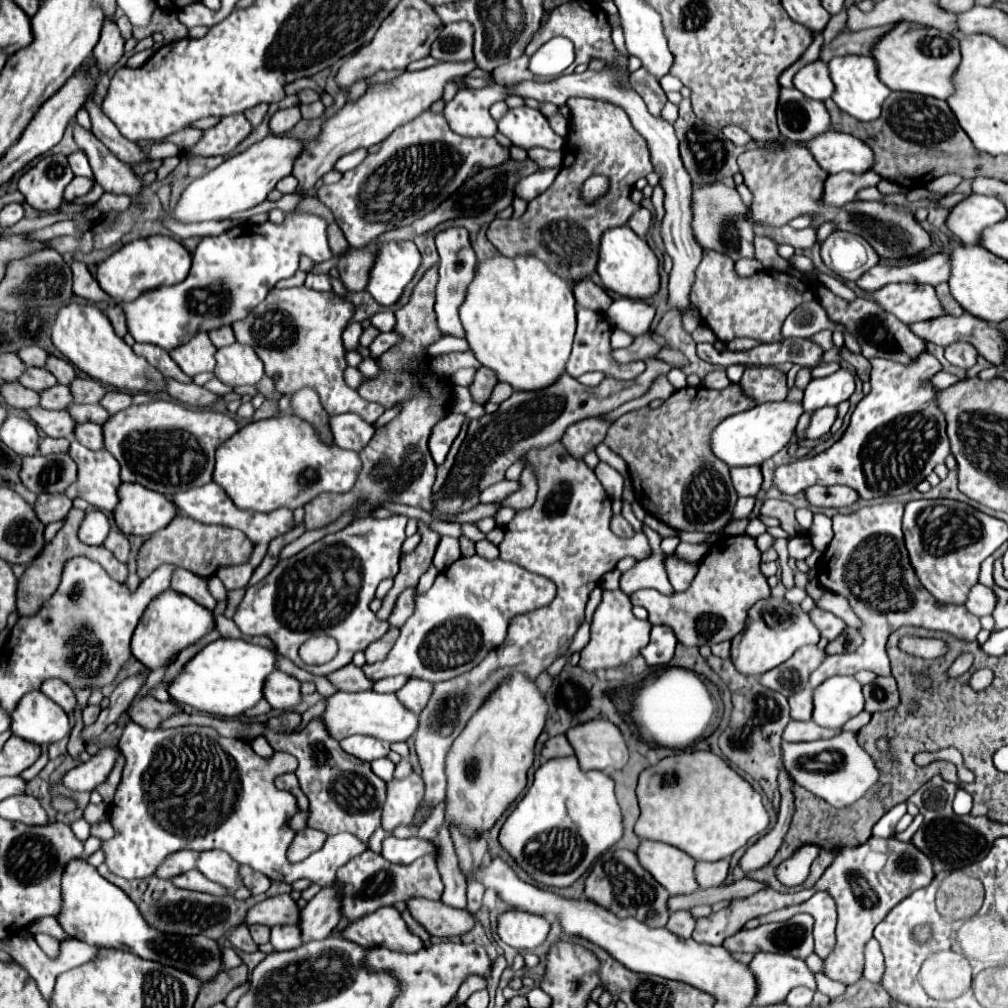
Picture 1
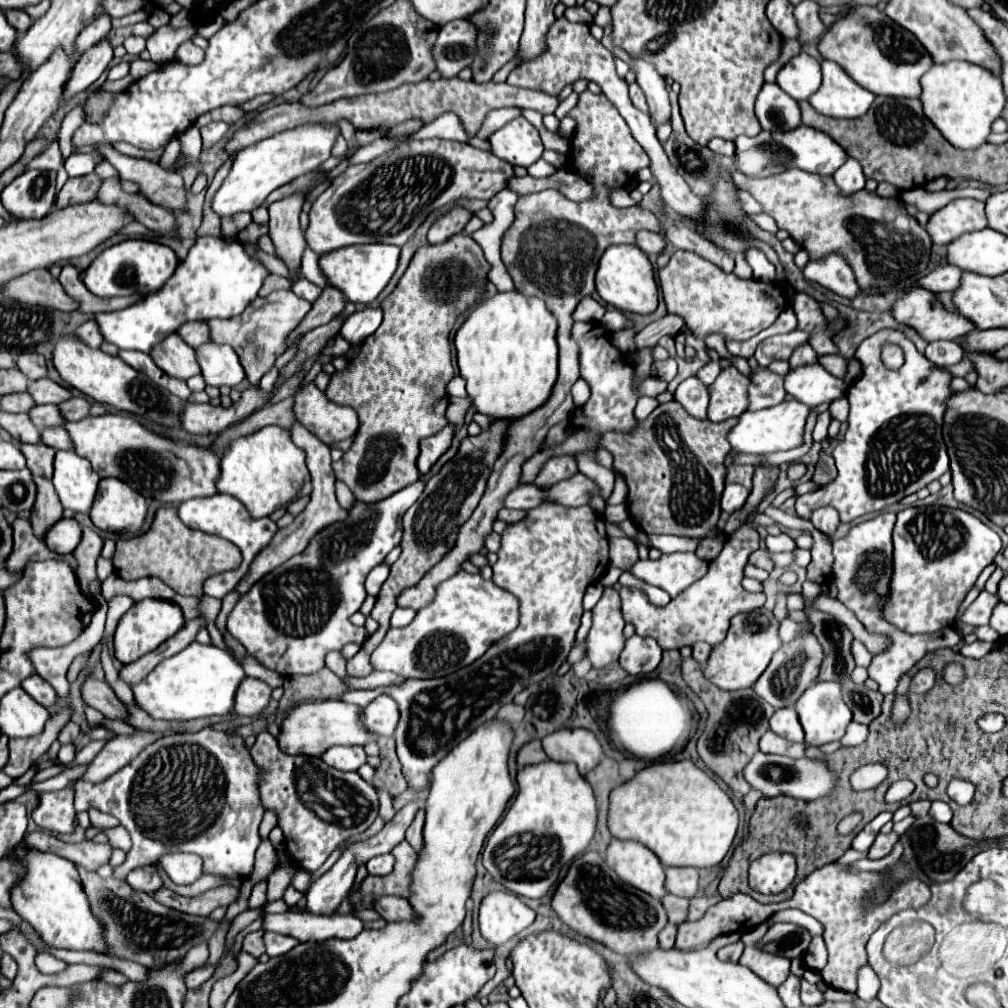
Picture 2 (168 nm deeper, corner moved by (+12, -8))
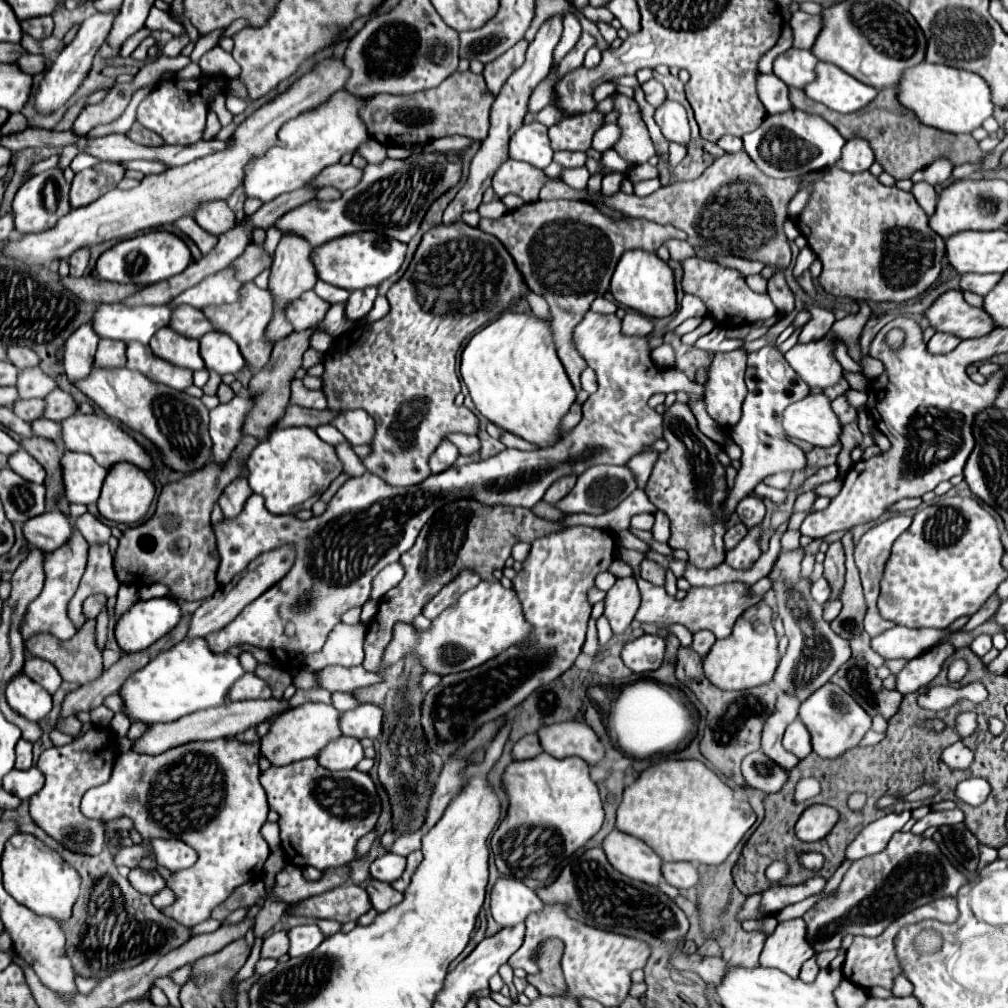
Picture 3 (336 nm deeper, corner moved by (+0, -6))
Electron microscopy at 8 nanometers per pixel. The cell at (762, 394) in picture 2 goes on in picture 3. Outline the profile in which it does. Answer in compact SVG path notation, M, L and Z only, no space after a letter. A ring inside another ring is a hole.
M764 346L758 352L748 354L748 368L746 368L746 386L748 396L742 406L742 418L740 422L730 430L730 438L742 448L742 466L736 474L734 488L728 490L726 500L722 504L722 520L728 520L738 502L746 496L750 496L758 482L762 482L766 476L772 476L776 472L798 472L806 466L806 454L796 446L790 436L786 436L786 430L782 428L782 414L786 406L790 406L796 400L802 400L810 394L810 386L790 368L786 358L778 352L776 346Z

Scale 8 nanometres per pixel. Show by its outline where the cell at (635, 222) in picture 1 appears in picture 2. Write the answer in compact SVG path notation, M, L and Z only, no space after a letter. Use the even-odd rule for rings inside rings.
M640 230L636 232L636 246L640 246L640 250L644 250L646 254L658 254L664 248L664 240L650 230Z

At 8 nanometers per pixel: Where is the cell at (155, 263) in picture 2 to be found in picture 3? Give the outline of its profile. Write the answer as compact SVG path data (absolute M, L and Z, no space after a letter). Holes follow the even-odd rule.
M152 230L146 234L138 234L134 238L126 238L116 242L112 248L108 248L96 262L96 272L102 280L120 282L120 284L142 284L150 286L160 280L166 280L170 276L180 274L190 264L192 256L188 246L182 238L178 238L172 232L164 230Z

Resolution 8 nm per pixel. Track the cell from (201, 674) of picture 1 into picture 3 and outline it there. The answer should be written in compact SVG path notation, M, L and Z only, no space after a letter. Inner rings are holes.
M186 638L152 658L122 684L120 698L124 704L124 714L132 722L174 722L186 714L224 704L226 692L242 674L244 668L236 656L228 652L210 652L204 638Z

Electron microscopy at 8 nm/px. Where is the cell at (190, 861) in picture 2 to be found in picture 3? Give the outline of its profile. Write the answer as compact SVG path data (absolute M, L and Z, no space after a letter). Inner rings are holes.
M152 838L150 846L156 856L156 862L172 872L182 870L182 868L190 868L190 864L194 864L194 860L198 858L196 852L188 844L184 844L182 840Z

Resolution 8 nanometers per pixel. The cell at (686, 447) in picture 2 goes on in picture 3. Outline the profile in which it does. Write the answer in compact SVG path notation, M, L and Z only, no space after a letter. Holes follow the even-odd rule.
M674 402L664 414L664 438L670 446L660 454L644 492L648 500L670 518L672 536L668 544L672 548L684 548L696 568L716 568L724 562L726 554L722 542L726 524L716 520L728 490L724 466L716 458L720 448L698 430L696 418L682 402Z

